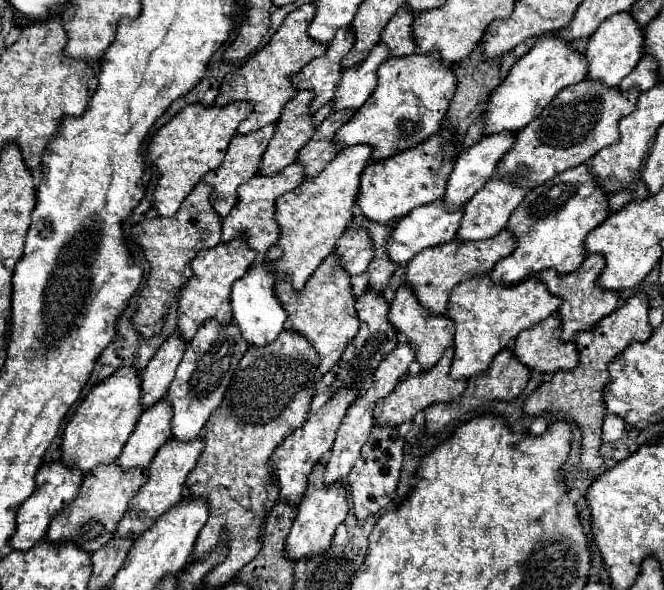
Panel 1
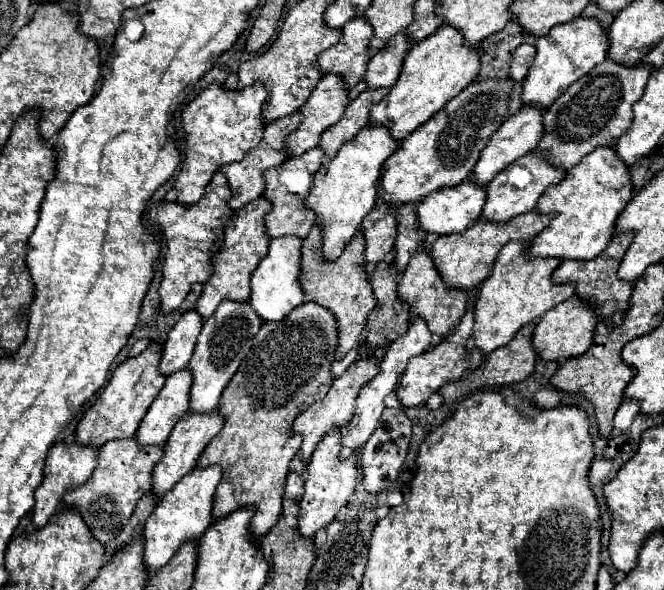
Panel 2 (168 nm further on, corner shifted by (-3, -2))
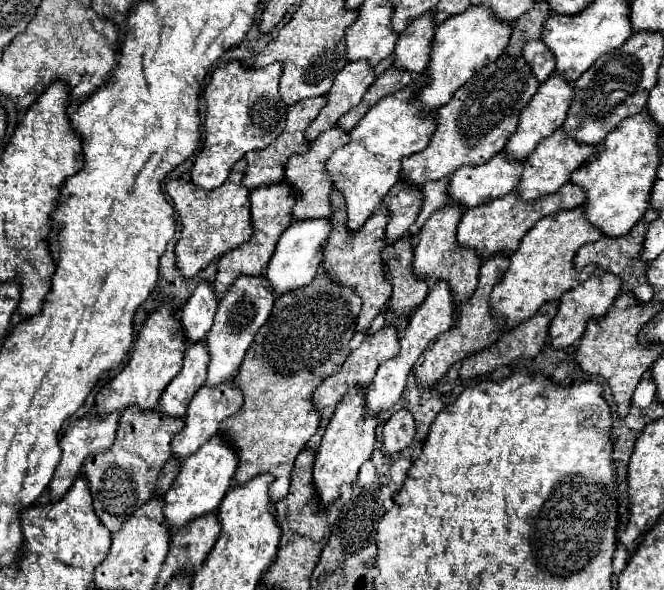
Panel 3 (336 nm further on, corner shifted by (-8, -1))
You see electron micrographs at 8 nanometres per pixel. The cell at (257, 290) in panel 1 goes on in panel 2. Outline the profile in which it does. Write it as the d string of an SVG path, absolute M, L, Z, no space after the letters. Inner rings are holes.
M283 236L283 238L271 240L267 256L259 262L259 266L251 274L249 304L263 322L283 320L293 308L303 304L305 298L303 298L303 290L301 290L299 280L297 280L299 264L301 264L301 238Z

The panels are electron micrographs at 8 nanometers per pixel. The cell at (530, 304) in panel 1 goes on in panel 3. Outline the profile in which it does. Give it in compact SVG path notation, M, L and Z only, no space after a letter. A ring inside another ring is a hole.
M574 207L570 211L558 211L556 215L548 215L546 219L540 219L520 243L518 251L510 257L510 267L504 275L504 279L494 287L492 291L492 315L504 317L506 329L516 327L518 323L526 321L526 317L534 315L538 307L546 301L560 299L566 291L578 287L584 283L596 265L586 265L584 269L574 269L574 257L576 251L592 241L598 241L602 237L602 231L588 223L584 209Z

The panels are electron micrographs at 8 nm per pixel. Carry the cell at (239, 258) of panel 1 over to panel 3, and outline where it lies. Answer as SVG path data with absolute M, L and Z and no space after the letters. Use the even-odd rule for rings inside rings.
M282 181L282 183L274 183L270 185L262 185L252 189L250 193L250 203L252 203L252 223L254 223L254 235L242 243L240 247L224 253L218 261L218 273L216 273L216 281L214 281L214 289L216 293L226 293L228 287L242 275L262 275L268 267L268 261L274 253L276 241L280 239L280 235L290 227L292 223L292 207L296 203L296 195L294 189Z

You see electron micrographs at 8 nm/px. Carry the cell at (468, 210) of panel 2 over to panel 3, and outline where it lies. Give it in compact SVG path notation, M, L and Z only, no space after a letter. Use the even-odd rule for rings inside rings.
M504 151L494 155L494 159L490 159L488 163L482 163L482 165L476 165L476 167L460 167L452 175L452 183L450 183L450 189L448 189L450 201L462 205L464 209L470 209L470 207L488 203L490 199L498 199L498 197L510 193L518 185L518 179L522 175L522 167L524 167L524 161L516 163L514 159L508 159L504 155Z

